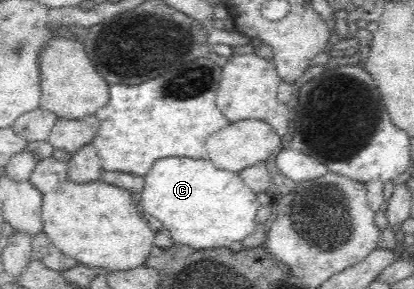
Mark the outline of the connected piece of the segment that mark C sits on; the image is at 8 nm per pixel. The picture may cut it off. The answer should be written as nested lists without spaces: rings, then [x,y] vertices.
[[[160,158],[151,169],[137,201],[139,209],[146,217],[158,218],[177,245],[194,250],[224,248],[254,232],[260,203],[239,174],[217,170],[208,158]]]

